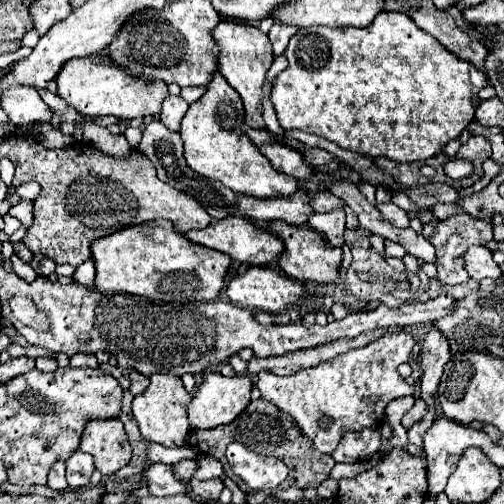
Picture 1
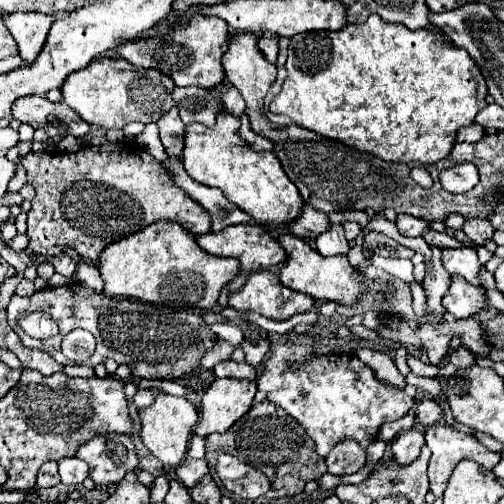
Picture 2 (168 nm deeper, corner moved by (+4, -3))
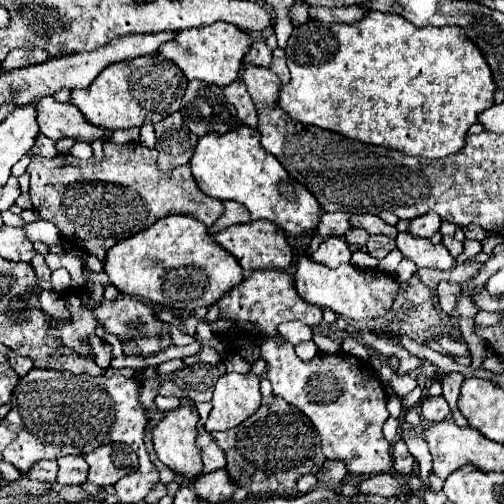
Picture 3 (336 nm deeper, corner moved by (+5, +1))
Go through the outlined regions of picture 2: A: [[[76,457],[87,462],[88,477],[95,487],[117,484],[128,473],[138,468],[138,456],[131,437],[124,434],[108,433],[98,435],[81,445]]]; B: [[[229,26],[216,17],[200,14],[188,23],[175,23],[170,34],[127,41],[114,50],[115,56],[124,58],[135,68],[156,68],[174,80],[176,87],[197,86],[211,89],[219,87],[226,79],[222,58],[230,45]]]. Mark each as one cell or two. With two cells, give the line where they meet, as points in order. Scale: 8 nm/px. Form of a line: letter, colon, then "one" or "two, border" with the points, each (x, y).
A: one
B: one

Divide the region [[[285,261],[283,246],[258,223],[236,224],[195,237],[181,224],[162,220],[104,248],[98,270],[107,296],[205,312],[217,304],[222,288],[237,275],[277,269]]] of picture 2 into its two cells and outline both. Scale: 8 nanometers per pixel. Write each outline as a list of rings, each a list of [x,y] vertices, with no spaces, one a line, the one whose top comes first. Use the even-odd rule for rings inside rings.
[[[172,220],[157,221],[104,248],[98,270],[107,296],[198,312],[210,311],[222,288],[242,273],[237,258],[205,252],[192,232]]]
[[[258,223],[236,224],[220,232],[209,231],[196,237],[196,240],[200,248],[211,255],[237,258],[243,274],[277,269],[287,261],[285,249],[279,244],[278,239],[271,237]]]

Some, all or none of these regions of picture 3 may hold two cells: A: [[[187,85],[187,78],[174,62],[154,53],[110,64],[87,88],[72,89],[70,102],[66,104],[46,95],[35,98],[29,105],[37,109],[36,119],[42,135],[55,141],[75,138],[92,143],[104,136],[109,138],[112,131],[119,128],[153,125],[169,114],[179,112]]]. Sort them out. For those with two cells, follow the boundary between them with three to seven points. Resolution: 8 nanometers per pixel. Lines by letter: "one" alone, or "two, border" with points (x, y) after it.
A: two, border (70, 101), (91, 124), (111, 131)

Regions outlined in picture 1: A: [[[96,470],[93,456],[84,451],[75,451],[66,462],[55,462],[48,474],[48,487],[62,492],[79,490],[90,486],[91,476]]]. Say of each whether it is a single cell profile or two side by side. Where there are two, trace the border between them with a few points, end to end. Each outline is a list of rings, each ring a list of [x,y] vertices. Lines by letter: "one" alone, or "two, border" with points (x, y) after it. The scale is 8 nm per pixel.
A: two, border (66, 462), (65, 479), (69, 489)

